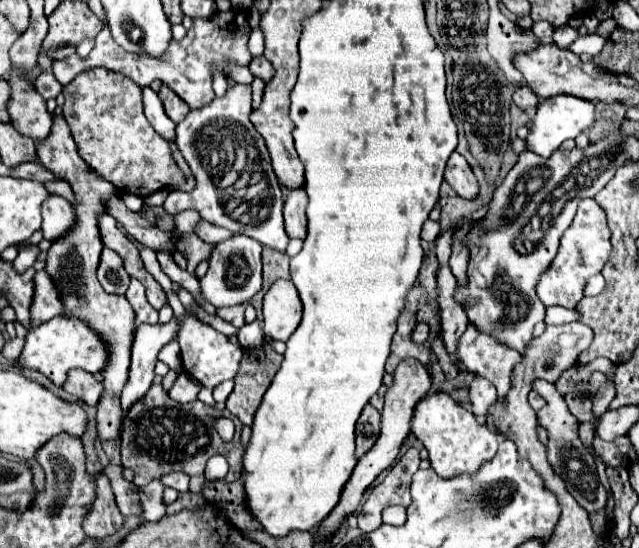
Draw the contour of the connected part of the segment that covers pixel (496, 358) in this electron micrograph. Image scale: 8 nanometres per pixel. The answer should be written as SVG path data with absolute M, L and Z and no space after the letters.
M469 323L467 331L461 335L455 357L465 371L487 377L497 387L501 399L511 389L511 371L519 361L519 353L491 335L481 333L473 323Z

